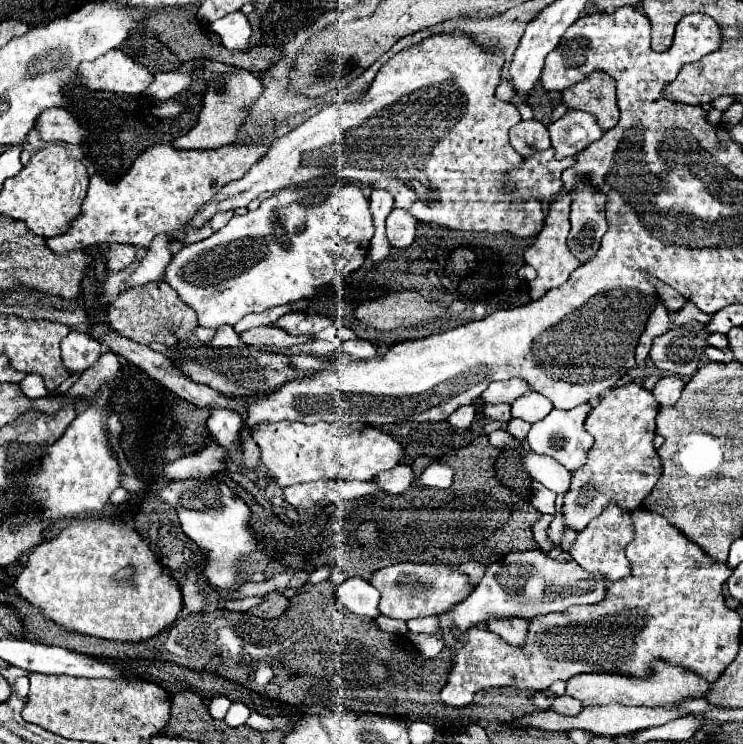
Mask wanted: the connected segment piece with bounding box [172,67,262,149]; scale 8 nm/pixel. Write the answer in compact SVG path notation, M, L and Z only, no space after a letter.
M236 67L230 73L216 73L208 81L198 125L190 129L186 135L174 139L172 147L174 149L220 149L224 145L230 145L240 129L240 119L244 109L250 107L252 101L256 101L260 91L262 91L262 81L246 69Z

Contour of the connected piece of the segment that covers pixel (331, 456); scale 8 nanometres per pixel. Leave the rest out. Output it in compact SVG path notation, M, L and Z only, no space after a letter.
M262 423L254 429L252 437L260 447L264 465L282 489L318 479L370 481L380 471L396 467L404 453L400 443L396 443L390 435L362 423Z

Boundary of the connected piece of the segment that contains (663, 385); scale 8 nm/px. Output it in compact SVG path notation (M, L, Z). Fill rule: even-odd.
M668 375L668 377L662 377L662 379L654 385L652 395L656 397L656 401L658 401L660 405L674 405L674 403L678 401L678 397L680 397L682 387L684 387L684 383L682 383L680 377Z

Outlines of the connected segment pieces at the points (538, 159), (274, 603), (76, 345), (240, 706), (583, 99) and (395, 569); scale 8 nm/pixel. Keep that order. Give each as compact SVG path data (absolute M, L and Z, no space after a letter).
M554 149L534 153L524 159L524 163L510 171L510 179L506 181L508 191L512 191L518 199L540 199L552 201L552 197L562 189L560 175L566 167L572 167L574 157L566 157L562 161L554 159Z
M268 593L266 597L262 597L262 603L248 609L248 613L254 613L256 617L262 617L262 619L272 619L272 617L278 617L286 611L288 607L288 599L282 595L282 593Z
M70 331L62 339L62 361L72 373L86 371L104 353L104 345L88 333Z
M232 703L232 707L228 709L228 715L224 717L226 725L230 727L238 727L238 725L244 725L246 719L248 719L248 707L244 703Z
M592 73L582 83L572 85L562 93L566 97L568 109L582 109L592 113L598 119L602 131L610 131L618 123L618 105L616 105L616 83L604 73Z
M398 563L384 569L378 569L370 583L380 591L380 613L392 619L410 621L416 617L430 617L448 611L462 599L470 595L474 589L470 577L466 573L460 573L452 565L428 565L428 563Z

